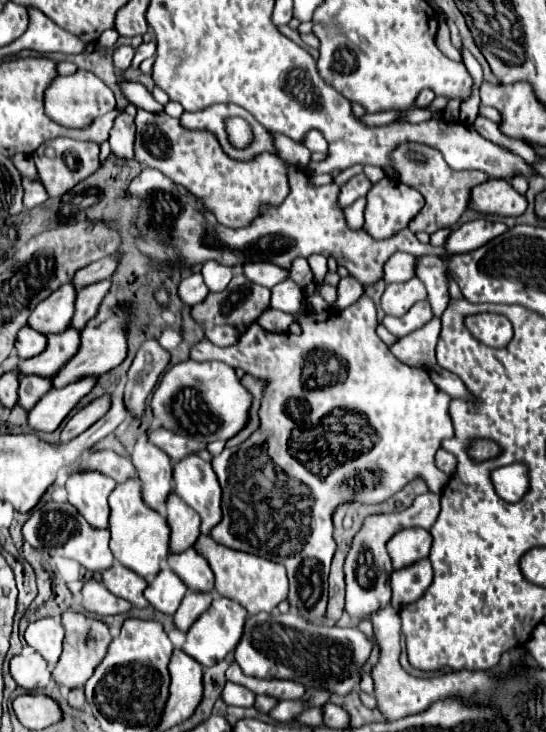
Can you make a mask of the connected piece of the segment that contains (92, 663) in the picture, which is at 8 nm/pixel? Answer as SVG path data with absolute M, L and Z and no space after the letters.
M65 612L61 616L61 622L65 628L65 644L63 644L61 658L53 668L53 678L65 684L67 688L77 688L77 686L83 686L95 672L97 664L103 662L107 648L111 644L111 634L101 620L87 618L85 614L79 614L79 612Z

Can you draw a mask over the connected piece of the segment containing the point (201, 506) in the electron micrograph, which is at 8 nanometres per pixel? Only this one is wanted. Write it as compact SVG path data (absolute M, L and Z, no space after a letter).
M187 456L175 464L173 480L177 482L175 492L201 516L201 534L209 534L221 522L221 486L213 466L199 456Z

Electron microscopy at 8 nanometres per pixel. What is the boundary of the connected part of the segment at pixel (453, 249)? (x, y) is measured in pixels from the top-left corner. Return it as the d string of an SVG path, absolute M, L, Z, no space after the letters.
M489 220L465 222L449 234L447 244L445 244L445 252L441 254L441 258L449 260L455 254L473 252L473 250L485 246L495 236L501 236L505 232L505 228L507 226L503 222L489 222Z

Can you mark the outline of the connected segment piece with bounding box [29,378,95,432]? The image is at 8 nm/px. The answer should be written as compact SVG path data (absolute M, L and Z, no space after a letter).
M83 378L79 382L67 384L61 390L53 388L29 412L29 426L37 432L55 432L67 418L67 414L77 406L77 402L91 392L93 386L95 378Z

